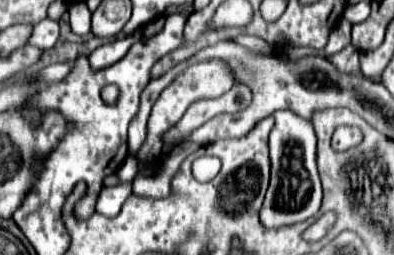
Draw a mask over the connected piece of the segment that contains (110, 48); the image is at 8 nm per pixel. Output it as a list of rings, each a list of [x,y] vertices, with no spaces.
[[[141,31],[139,33],[133,33],[133,37],[123,37],[123,39],[115,39],[111,43],[105,43],[101,47],[97,47],[91,55],[89,55],[89,63],[95,71],[99,69],[105,69],[109,65],[113,65],[115,61],[119,61],[127,51],[129,47],[141,39]]]

